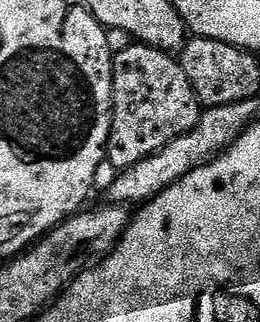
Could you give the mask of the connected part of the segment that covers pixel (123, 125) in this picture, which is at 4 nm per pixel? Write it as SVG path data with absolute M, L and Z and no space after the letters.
M132 42L126 50L113 53L112 59L114 73L106 159L121 170L144 162L144 158L188 134L204 109L192 90L192 82L188 82L188 74L184 74L181 63L171 53L151 44Z

